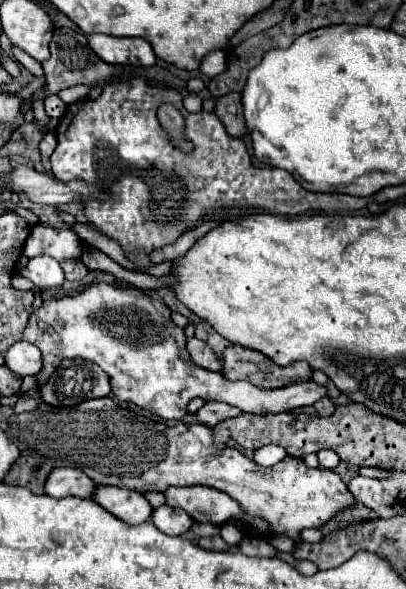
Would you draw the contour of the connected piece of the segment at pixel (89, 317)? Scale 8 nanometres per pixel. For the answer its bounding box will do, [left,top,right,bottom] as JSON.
[23,283,327,419]

